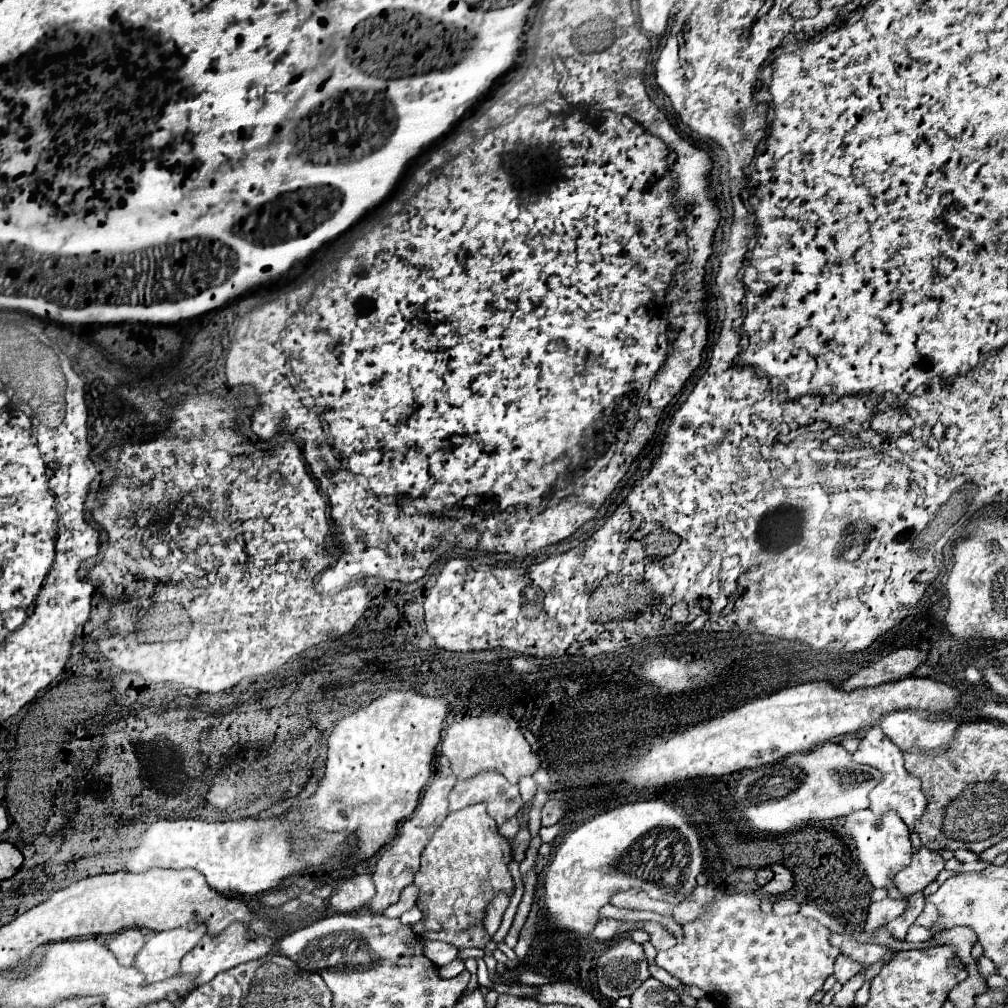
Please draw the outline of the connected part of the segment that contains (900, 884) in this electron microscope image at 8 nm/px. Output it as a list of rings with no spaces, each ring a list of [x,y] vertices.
[[[920,847],[918,851],[912,853],[910,865],[892,875],[892,881],[900,893],[906,891],[906,895],[912,895],[916,891],[922,891],[928,883],[932,883],[942,869],[944,869],[942,855],[928,847]]]

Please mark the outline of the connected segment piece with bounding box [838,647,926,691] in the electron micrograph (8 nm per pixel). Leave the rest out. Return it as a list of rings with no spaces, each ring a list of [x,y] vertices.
[[[912,647],[896,649],[890,655],[880,657],[880,661],[876,665],[862,667],[858,673],[854,673],[850,679],[840,683],[838,687],[852,691],[852,689],[860,689],[860,687],[874,687],[880,683],[898,681],[898,679],[908,677],[924,659],[926,659],[926,653],[922,653],[918,649],[912,649]]]

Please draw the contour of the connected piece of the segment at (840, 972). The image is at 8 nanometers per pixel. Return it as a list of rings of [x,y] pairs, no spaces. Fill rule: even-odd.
[[[840,953],[838,959],[836,959],[836,965],[834,965],[834,975],[836,975],[838,981],[846,983],[846,981],[848,981],[850,977],[854,977],[860,969],[862,969],[862,963],[858,963],[858,961],[854,961],[852,957]]]

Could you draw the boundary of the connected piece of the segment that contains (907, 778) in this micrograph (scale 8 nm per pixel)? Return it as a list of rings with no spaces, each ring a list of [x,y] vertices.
[[[878,725],[870,727],[870,729],[864,729],[862,737],[860,737],[860,743],[858,743],[858,749],[852,753],[852,759],[856,763],[866,763],[866,765],[872,765],[876,767],[880,773],[882,773],[882,781],[874,787],[874,791],[870,793],[870,809],[874,813],[886,813],[890,809],[894,809],[900,819],[912,829],[914,827],[914,821],[918,815],[922,815],[922,811],[926,809],[926,797],[924,793],[920,791],[920,779],[910,775],[906,769],[904,769],[904,759],[902,759],[902,751],[898,751],[898,747],[894,743],[890,743],[890,739],[886,739],[880,731]]]

